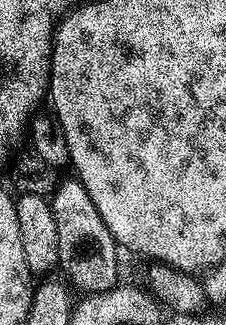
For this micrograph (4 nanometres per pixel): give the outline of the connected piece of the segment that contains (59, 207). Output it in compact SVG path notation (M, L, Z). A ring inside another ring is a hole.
M69 175L66 181L58 180L51 194L51 204L55 215L55 228L59 231L59 267L69 275L67 279L72 288L81 289L82 294L112 289L119 281L117 277L119 246L111 235L107 223L103 223L103 215L99 215L95 203L91 203L87 187L83 187L83 183L73 175Z

